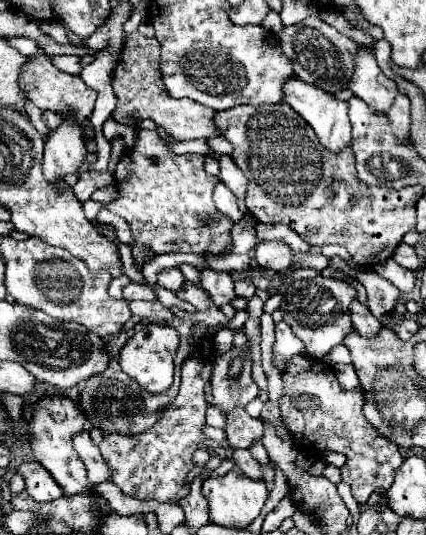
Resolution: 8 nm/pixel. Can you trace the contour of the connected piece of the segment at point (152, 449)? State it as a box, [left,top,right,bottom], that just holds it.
[99,360,211,504]

